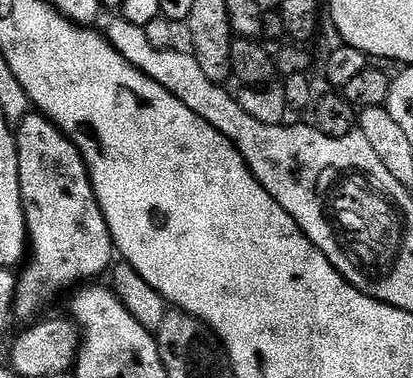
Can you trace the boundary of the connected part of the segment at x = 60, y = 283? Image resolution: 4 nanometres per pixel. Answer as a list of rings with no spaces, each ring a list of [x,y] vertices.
[[[31,114],[22,119],[22,123],[16,132],[16,143],[18,146],[18,177],[20,178],[20,194],[22,195],[22,209],[26,215],[26,230],[28,233],[28,245],[34,251],[34,261],[26,268],[22,280],[16,284],[16,312],[22,316],[34,316],[38,307],[45,300],[61,294],[65,288],[73,284],[85,285],[87,282],[94,282],[97,276],[102,276],[111,271],[116,260],[116,249],[114,240],[110,237],[110,231],[106,225],[104,214],[95,211],[93,207],[86,205],[82,196],[73,196],[68,189],[62,185],[58,177],[58,168],[62,164],[62,148],[52,141],[46,140],[43,144],[33,144],[32,141],[42,132],[42,127],[47,127],[48,121],[41,114]]]

